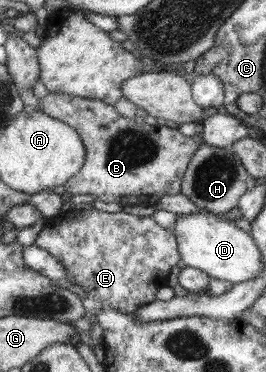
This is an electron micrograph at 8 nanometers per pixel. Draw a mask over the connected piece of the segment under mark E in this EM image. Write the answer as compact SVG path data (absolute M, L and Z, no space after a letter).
M96 208L60 212L42 228L35 244L64 266L67 280L73 284L92 314L99 311L99 303L107 303L122 313L134 313L143 305L157 300L157 290L168 286L168 273L180 263L177 236L172 229L160 226L152 216L136 216L126 212L104 212Z

